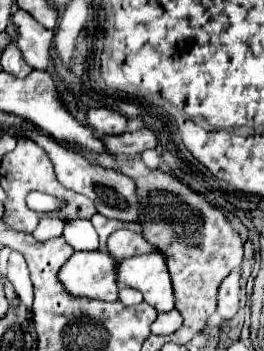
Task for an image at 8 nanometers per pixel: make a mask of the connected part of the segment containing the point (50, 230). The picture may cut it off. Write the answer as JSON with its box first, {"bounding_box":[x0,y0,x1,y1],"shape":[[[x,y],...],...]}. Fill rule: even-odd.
{"bounding_box":[33,218,63,242],"shape":[[[41,218],[39,226],[33,231],[33,236],[39,242],[63,236],[63,222],[59,218]]]}

